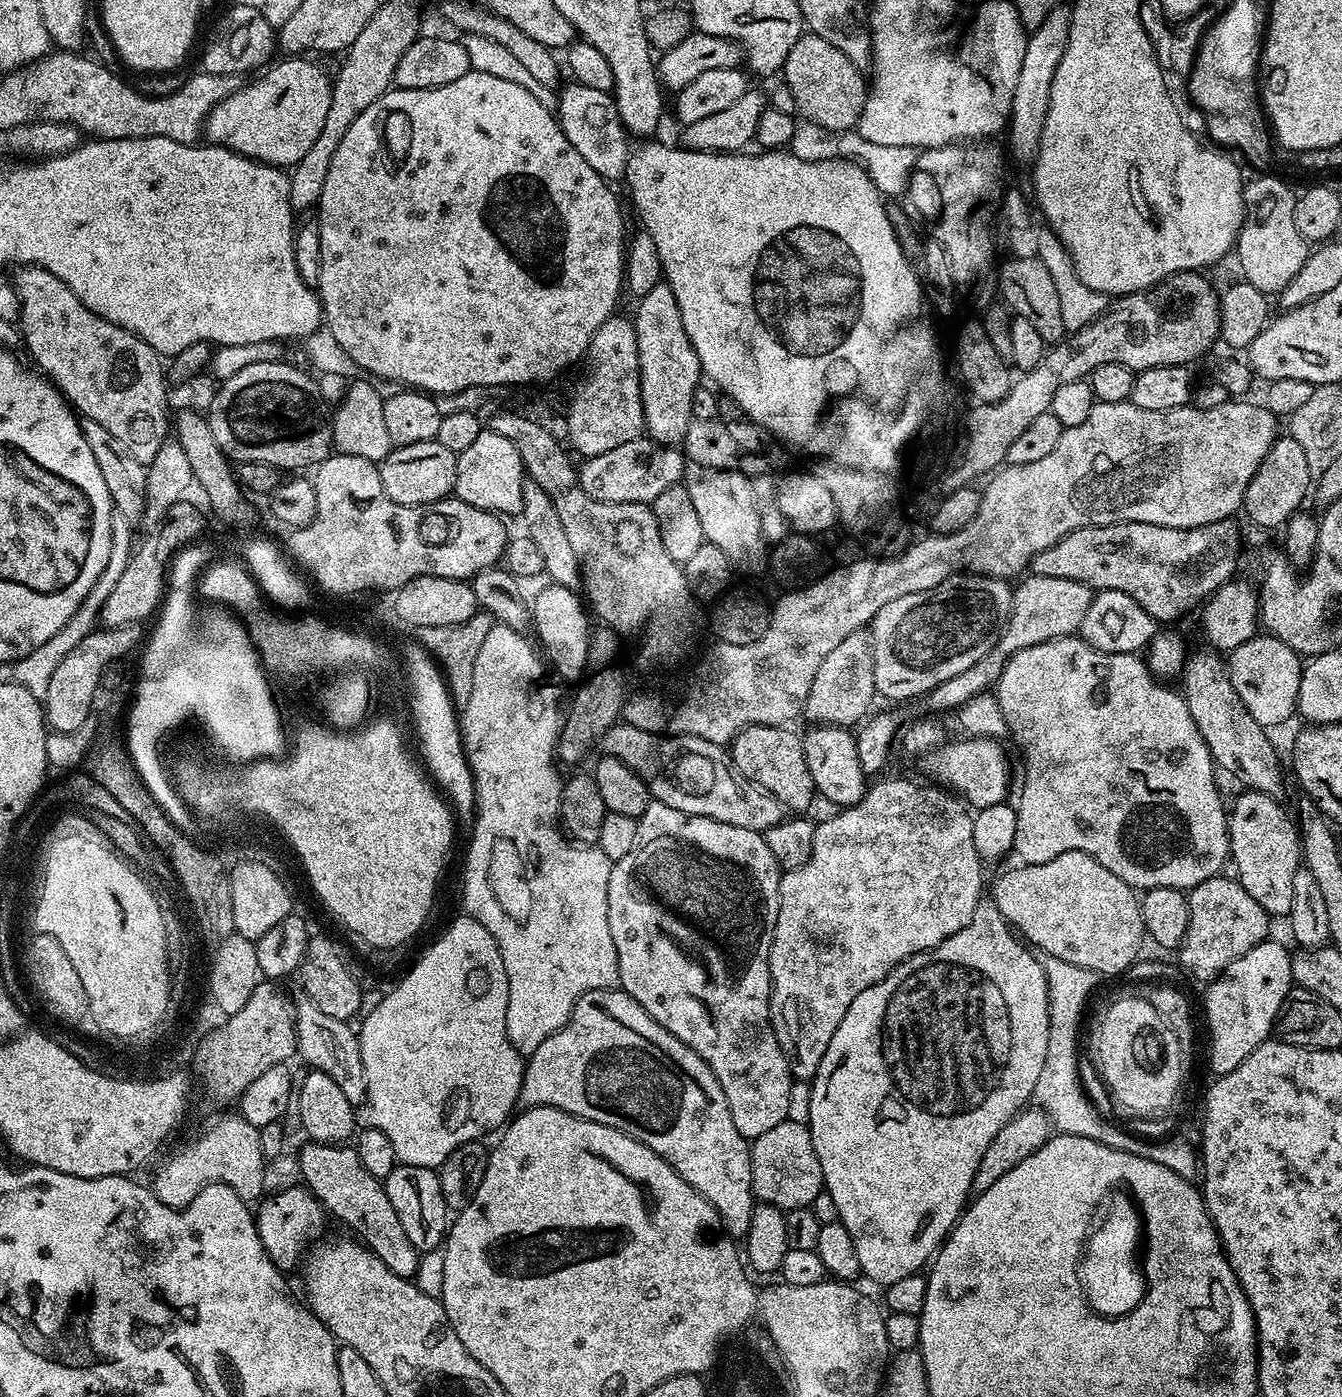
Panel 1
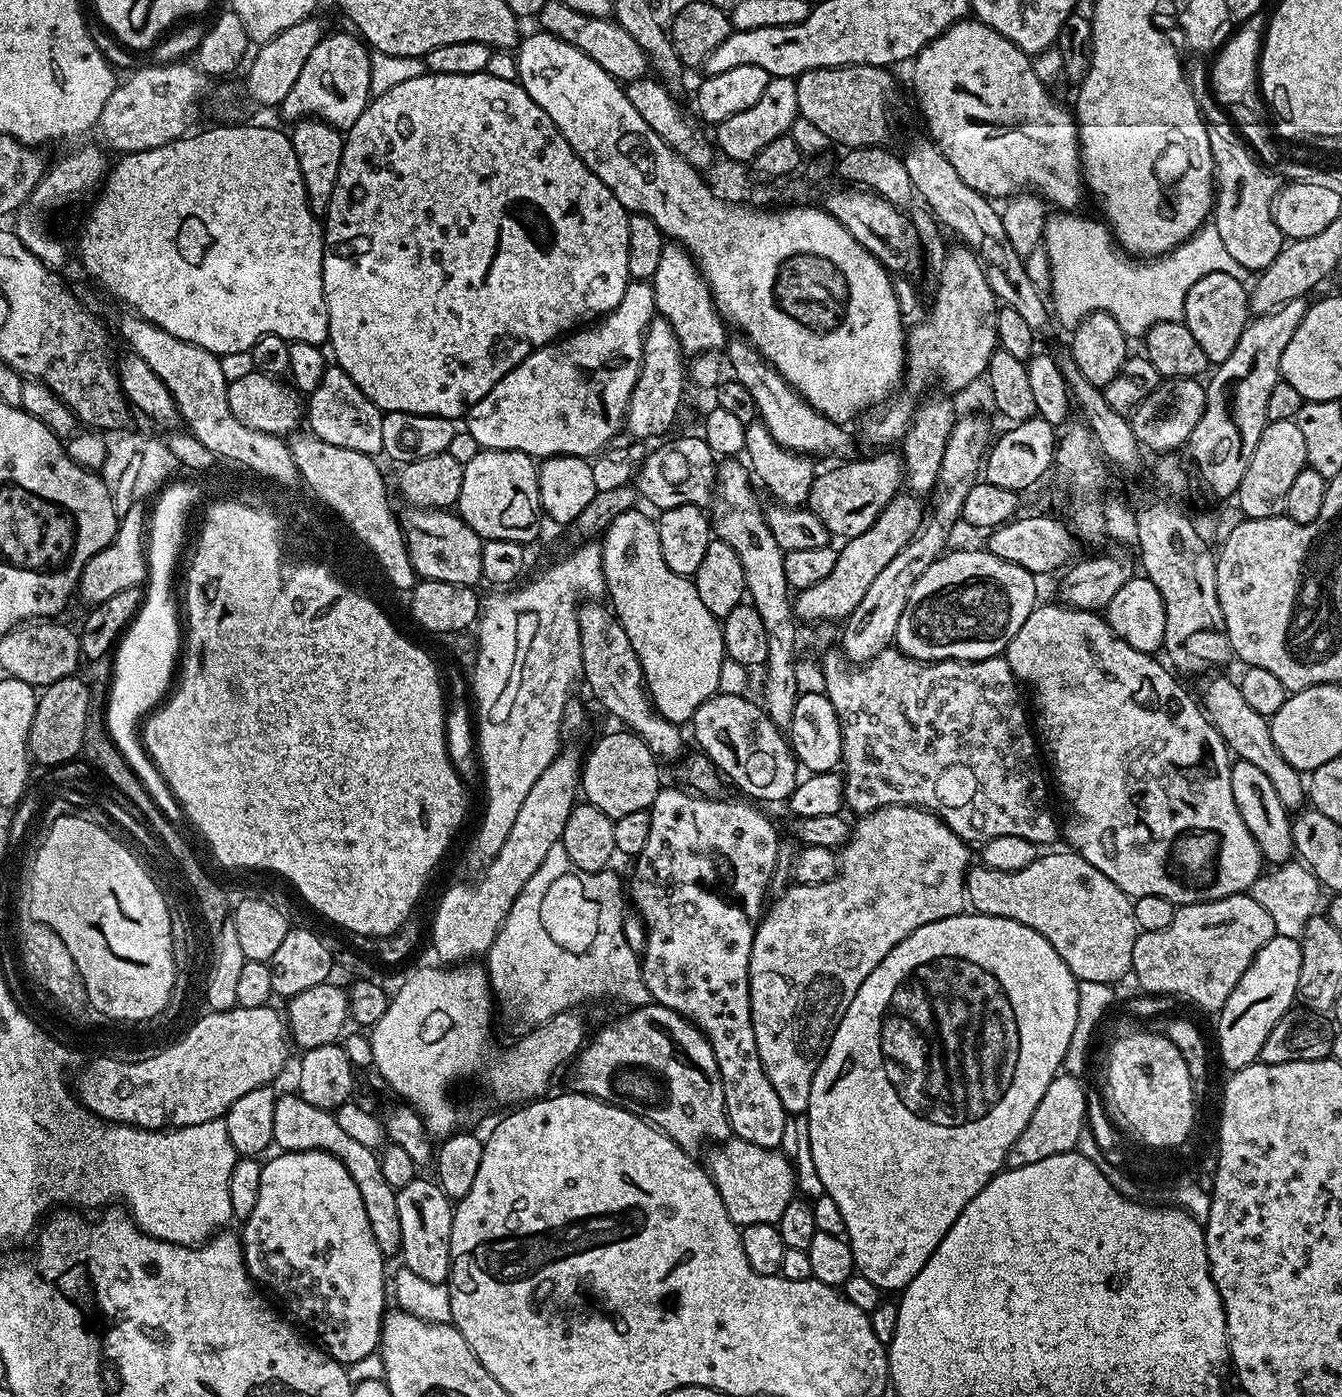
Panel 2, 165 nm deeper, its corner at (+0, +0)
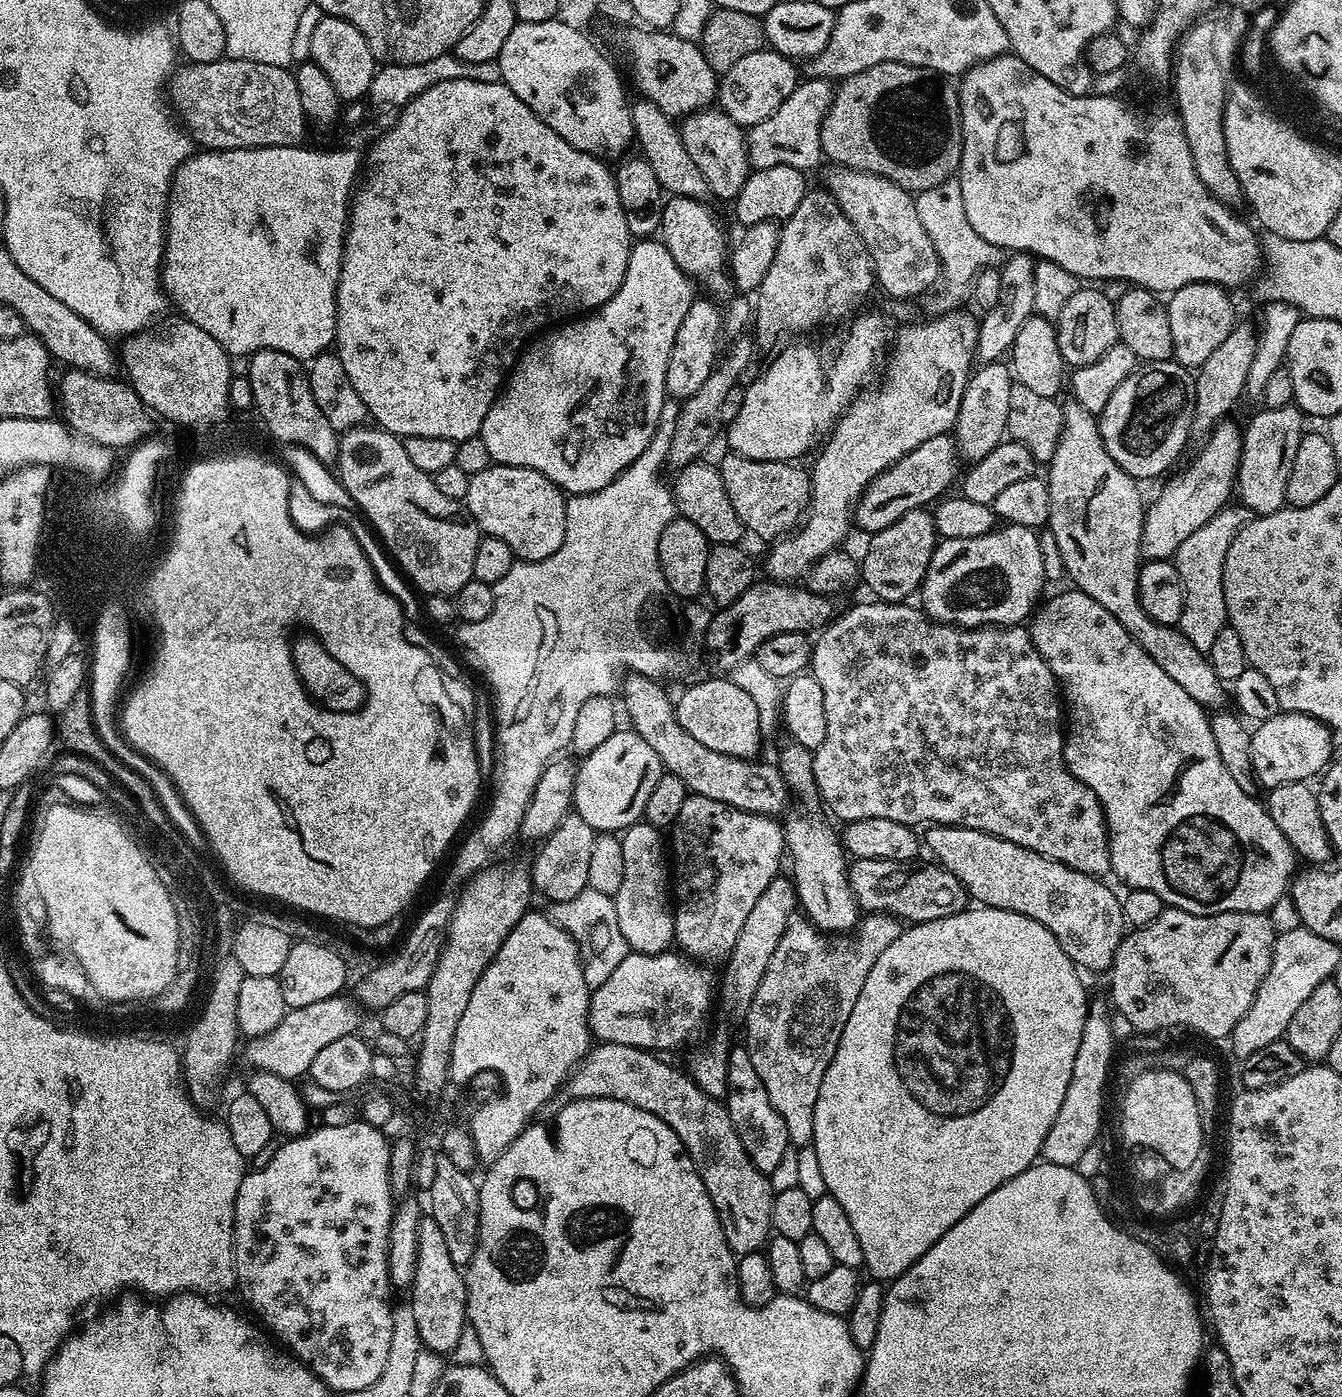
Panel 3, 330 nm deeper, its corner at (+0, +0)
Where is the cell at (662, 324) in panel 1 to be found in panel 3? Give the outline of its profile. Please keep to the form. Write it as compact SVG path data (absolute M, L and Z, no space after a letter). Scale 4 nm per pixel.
M669 195L664 202L659 239L670 250L670 258L678 262L678 266L693 281L705 284L711 295L729 295L730 276L726 271L726 244L724 248L724 232L716 221L716 216L707 208L704 200L695 200L689 196Z

